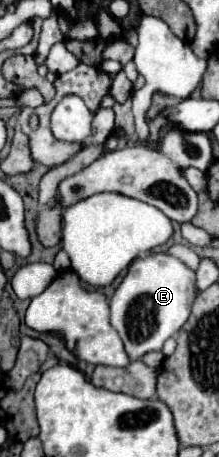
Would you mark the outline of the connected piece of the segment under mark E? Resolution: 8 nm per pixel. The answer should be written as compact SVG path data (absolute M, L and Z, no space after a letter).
M167 253L135 259L111 297L111 325L119 333L129 359L137 361L151 351L161 351L163 343L187 321L195 297L195 273L179 259Z

